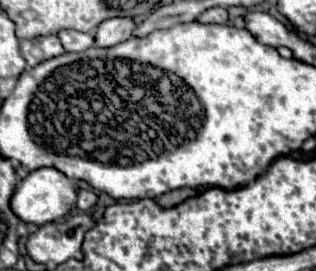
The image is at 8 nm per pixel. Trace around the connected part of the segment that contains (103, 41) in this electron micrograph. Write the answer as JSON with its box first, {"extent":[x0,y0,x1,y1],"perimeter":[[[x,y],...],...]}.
{"extent":[96,19,136,47],"perimeter":[[[106,19],[96,31],[96,47],[114,47],[132,37],[136,27],[134,19]]]}

